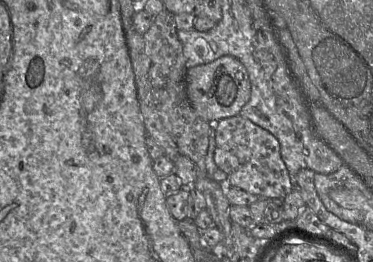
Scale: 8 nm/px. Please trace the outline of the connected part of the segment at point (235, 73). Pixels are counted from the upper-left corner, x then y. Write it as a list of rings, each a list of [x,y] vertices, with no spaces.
[[[225,55],[202,65],[190,67],[186,74],[186,92],[197,114],[209,123],[239,115],[250,99],[251,82],[248,71],[236,57]]]

